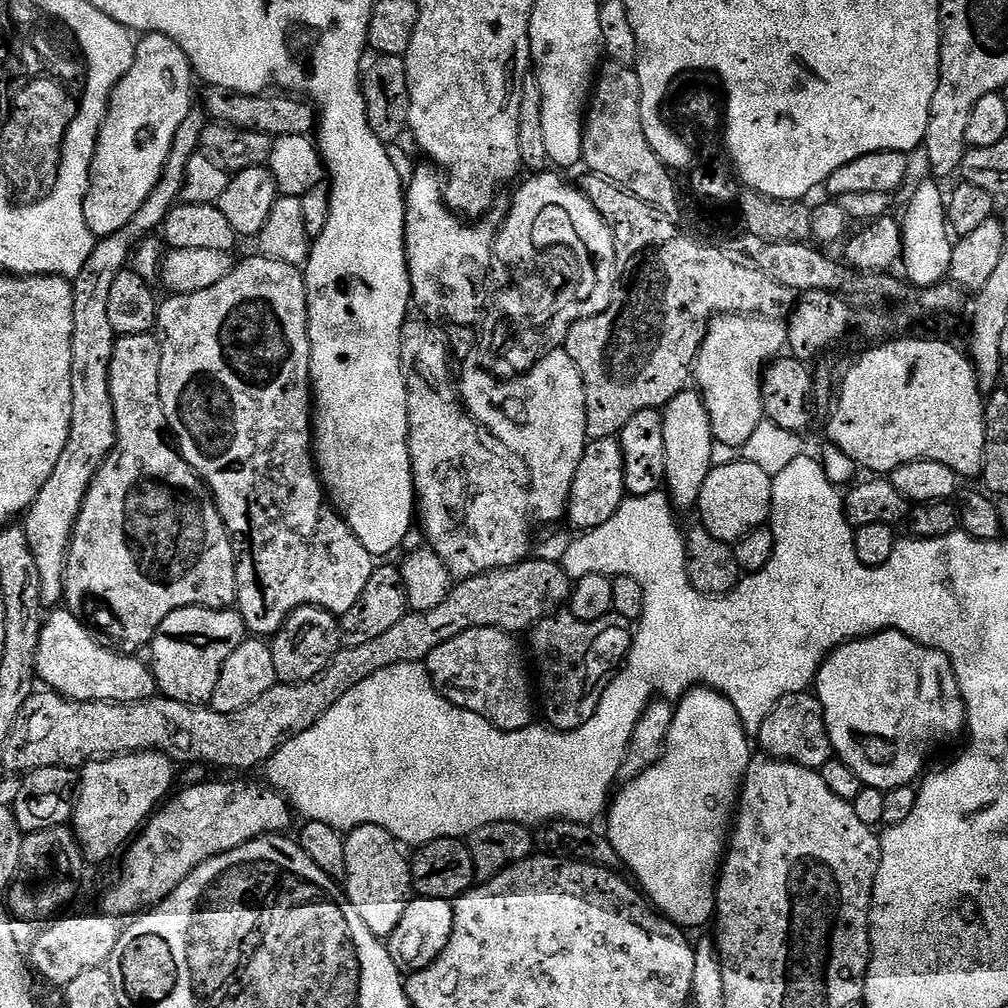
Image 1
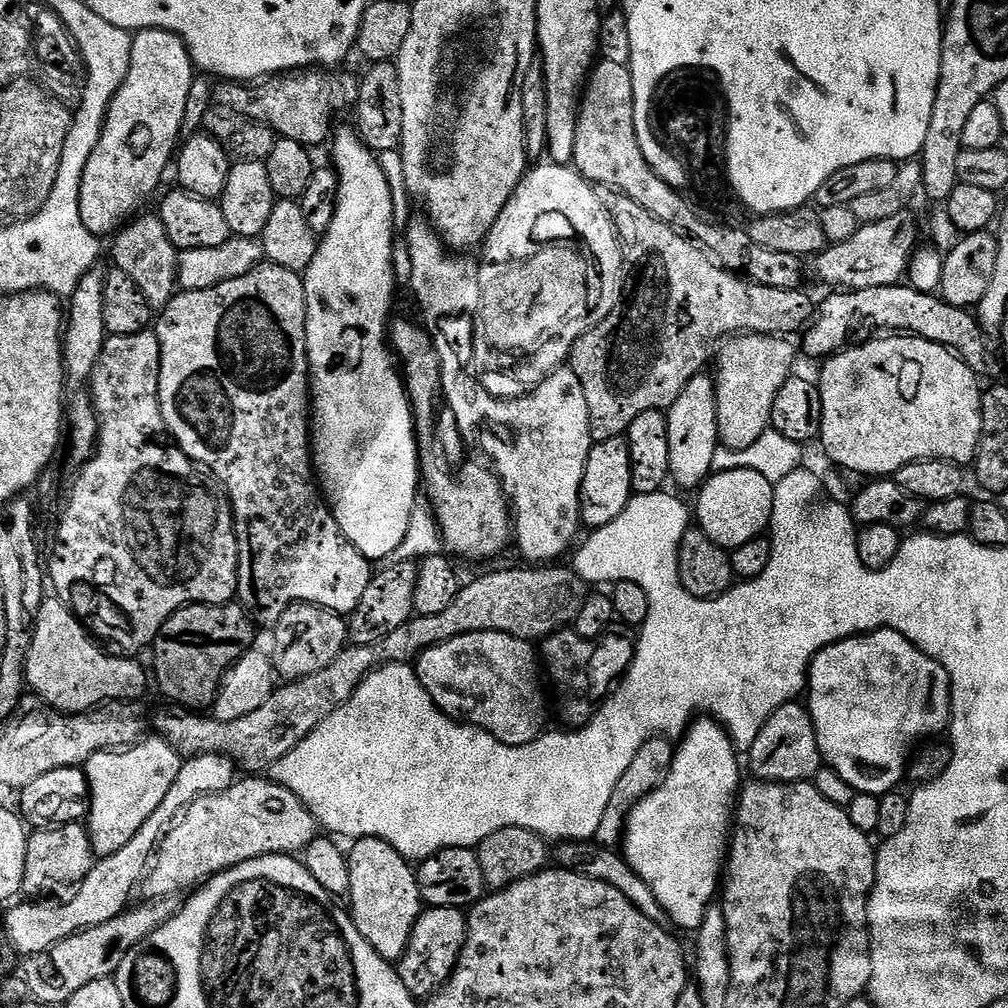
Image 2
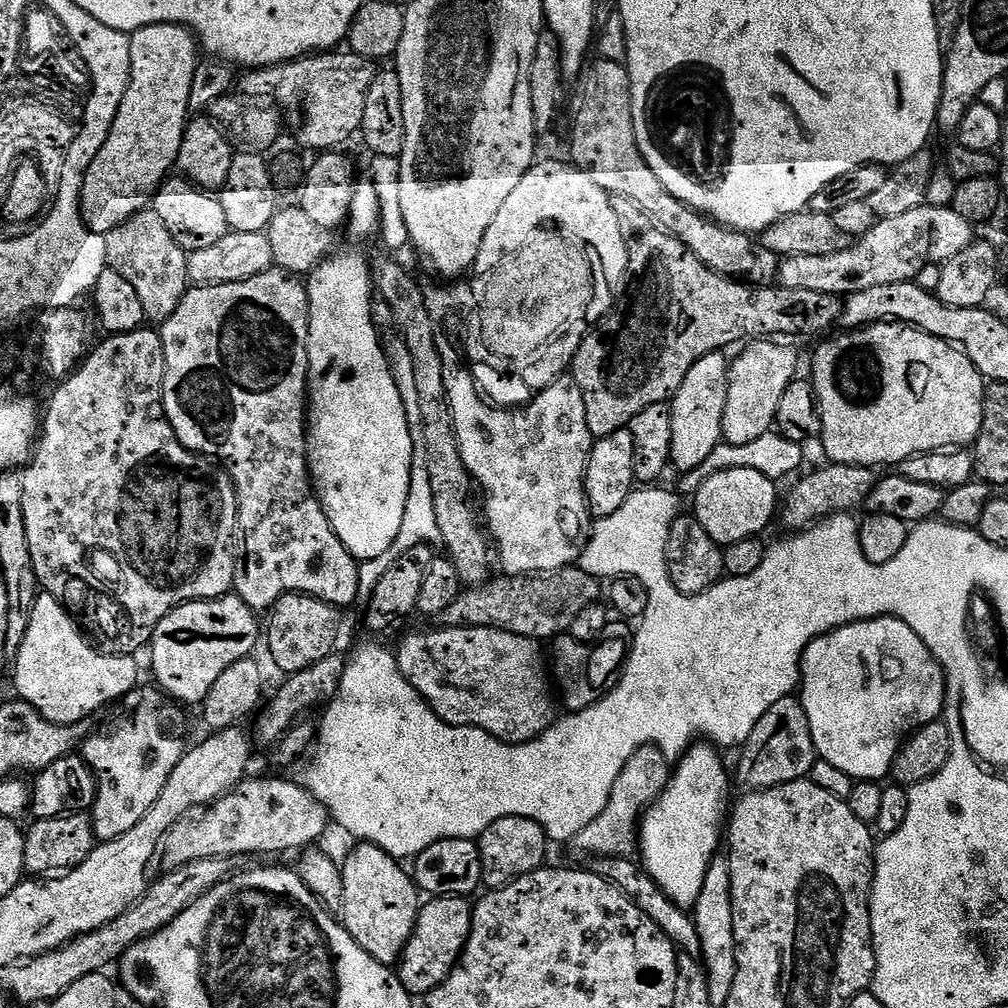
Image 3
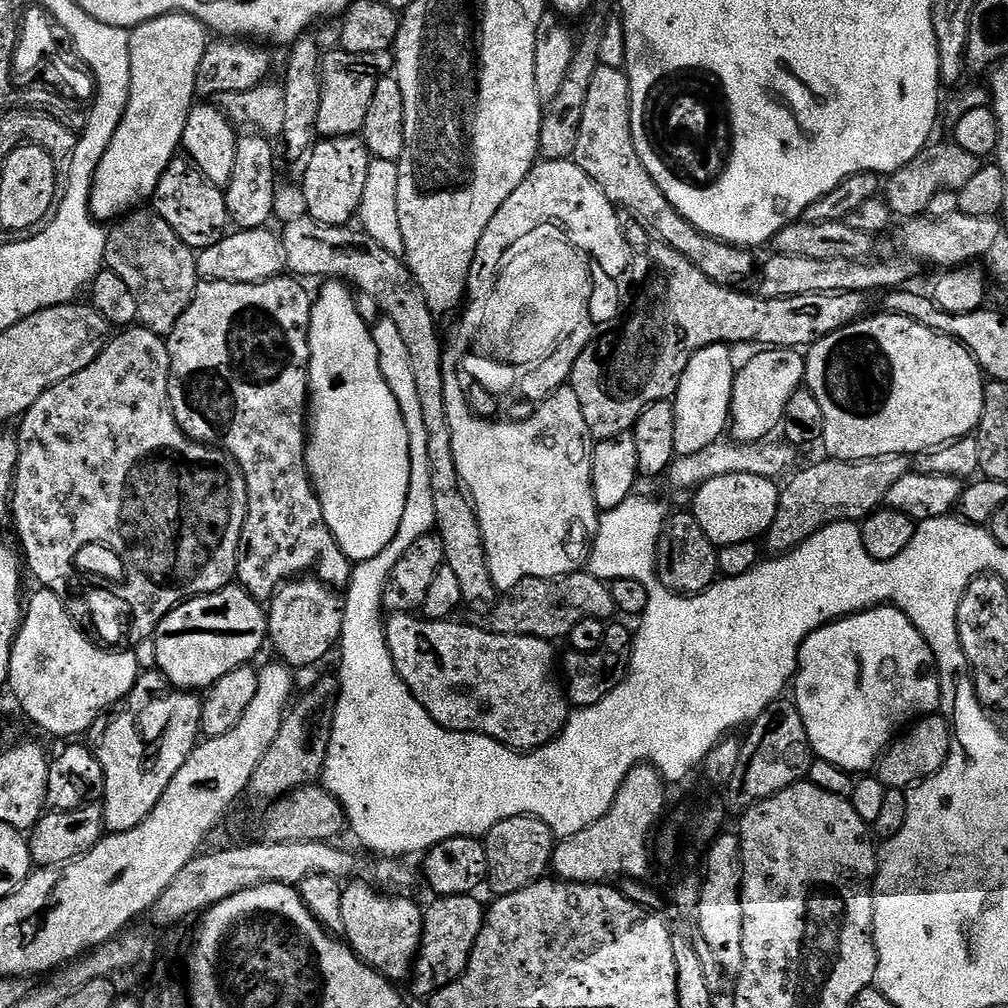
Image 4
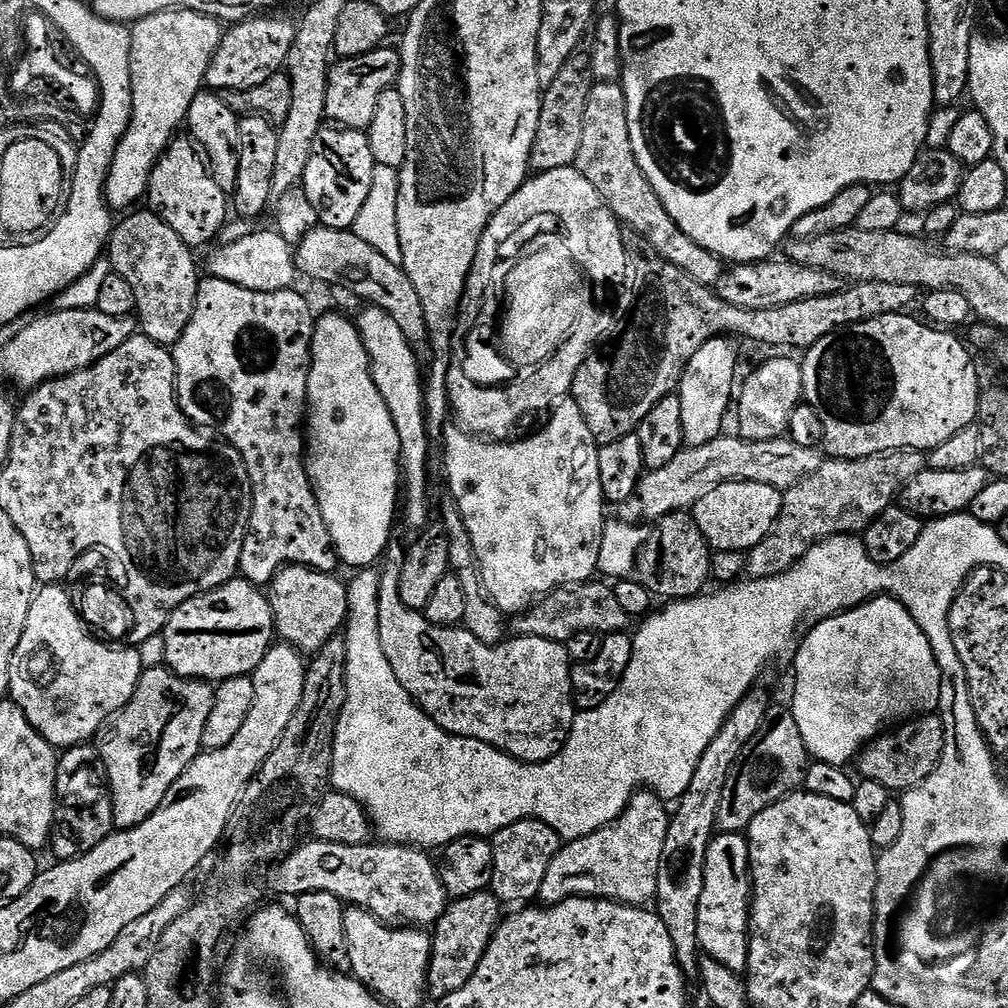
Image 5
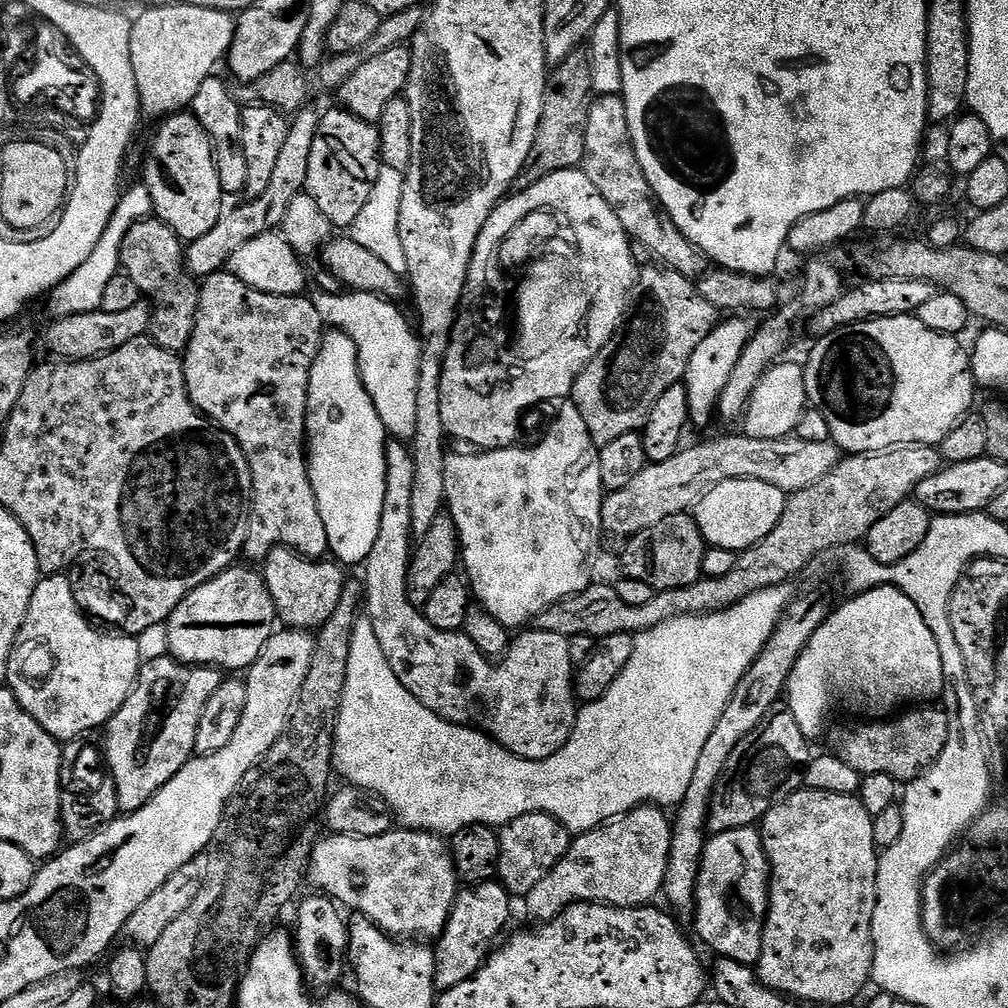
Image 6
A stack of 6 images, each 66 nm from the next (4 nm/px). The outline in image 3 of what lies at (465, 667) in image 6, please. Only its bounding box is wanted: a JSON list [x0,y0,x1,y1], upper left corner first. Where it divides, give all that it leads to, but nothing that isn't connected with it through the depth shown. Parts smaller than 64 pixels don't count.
[395,626,558,744]

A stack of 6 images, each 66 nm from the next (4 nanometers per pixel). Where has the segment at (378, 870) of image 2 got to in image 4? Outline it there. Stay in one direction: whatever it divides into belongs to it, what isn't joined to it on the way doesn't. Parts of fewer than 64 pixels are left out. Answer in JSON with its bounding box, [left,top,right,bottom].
[342,883,424,982]

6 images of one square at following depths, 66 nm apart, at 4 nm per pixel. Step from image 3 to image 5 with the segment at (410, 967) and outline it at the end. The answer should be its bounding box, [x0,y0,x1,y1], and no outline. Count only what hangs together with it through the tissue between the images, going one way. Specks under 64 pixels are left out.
[427,890,502,997]

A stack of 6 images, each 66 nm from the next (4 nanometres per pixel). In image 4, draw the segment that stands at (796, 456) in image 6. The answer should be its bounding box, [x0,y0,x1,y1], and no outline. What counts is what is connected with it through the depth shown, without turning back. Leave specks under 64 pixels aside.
[666,442,797,490]

